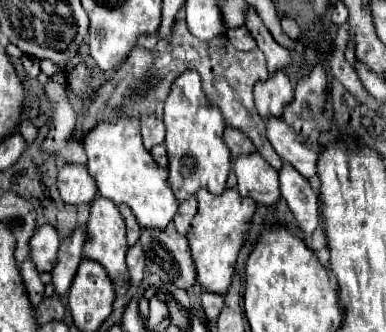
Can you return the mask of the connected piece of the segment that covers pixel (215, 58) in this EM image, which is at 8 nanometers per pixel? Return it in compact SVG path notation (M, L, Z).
M178 19L174 21L170 39L162 39L162 35L148 33L140 35L138 43L126 57L126 61L114 71L114 75L104 81L94 99L90 101L90 107L86 113L78 115L76 127L74 127L74 139L82 139L86 131L96 127L102 121L114 121L116 117L136 117L140 119L140 131L142 131L142 141L146 149L152 149L158 143L164 143L164 123L162 123L162 111L164 111L164 99L166 93L170 91L172 81L186 69L196 69L202 77L202 87L210 103L218 105L226 123L244 131L252 143L256 145L256 151L274 167L282 167L282 159L278 159L274 147L270 147L270 141L266 139L266 125L256 113L254 107L254 97L252 89L258 81L264 81L268 77L266 71L266 59L262 51L252 49L252 51L238 51L232 47L232 43L220 35L214 37L212 41L200 41L196 39L188 27L186 21Z

